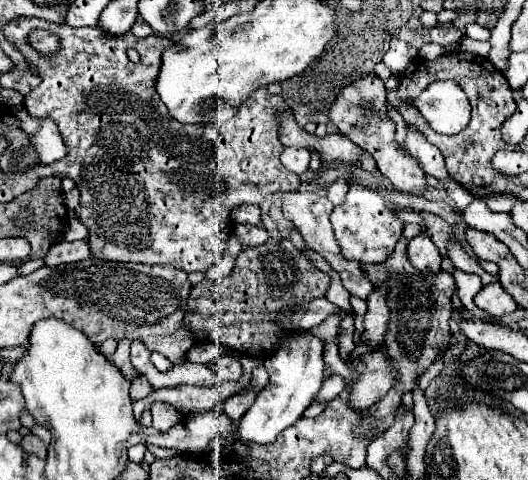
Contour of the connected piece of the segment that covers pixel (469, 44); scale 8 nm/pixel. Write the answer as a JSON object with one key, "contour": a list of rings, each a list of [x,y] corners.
{"contour":[[[468,36],[462,38],[460,50],[467,53],[479,55],[479,57],[486,57],[490,50],[489,41],[478,41]]]}

